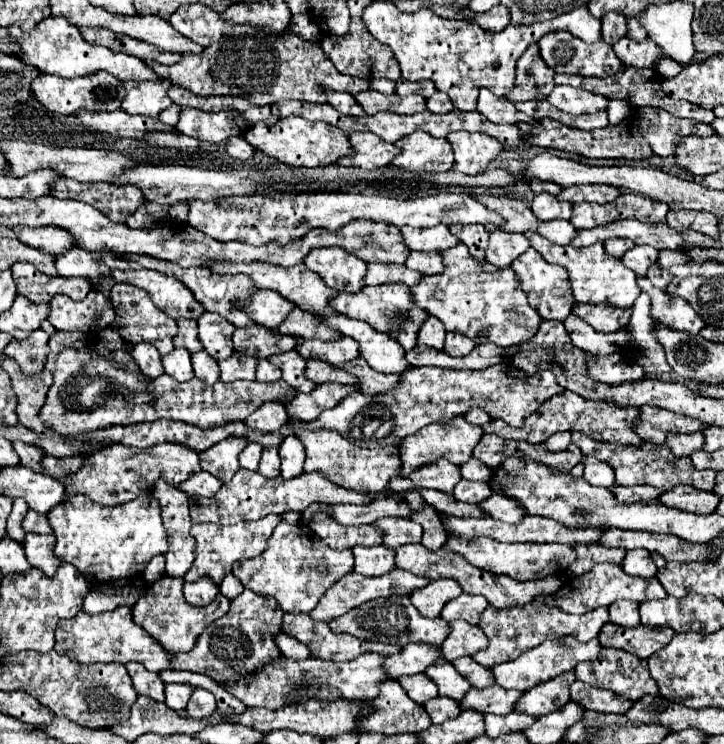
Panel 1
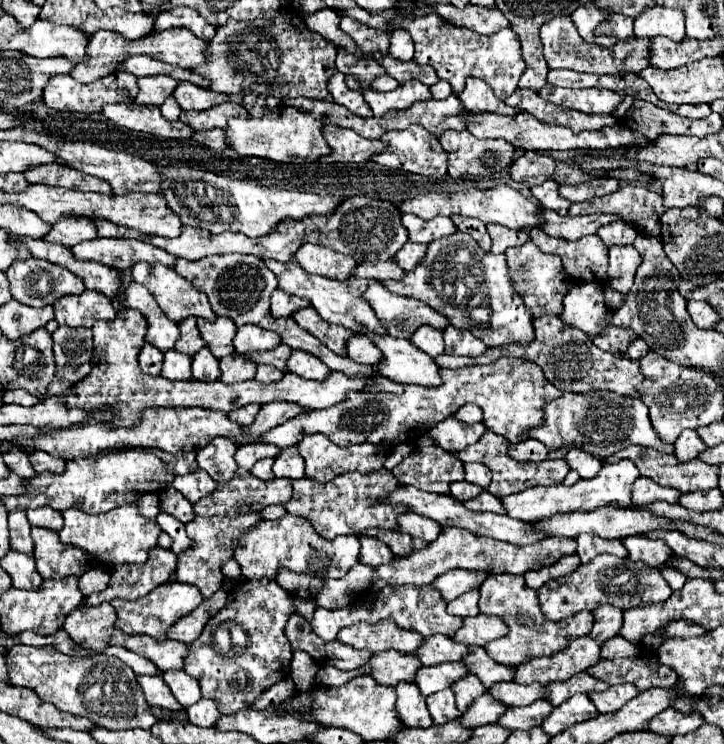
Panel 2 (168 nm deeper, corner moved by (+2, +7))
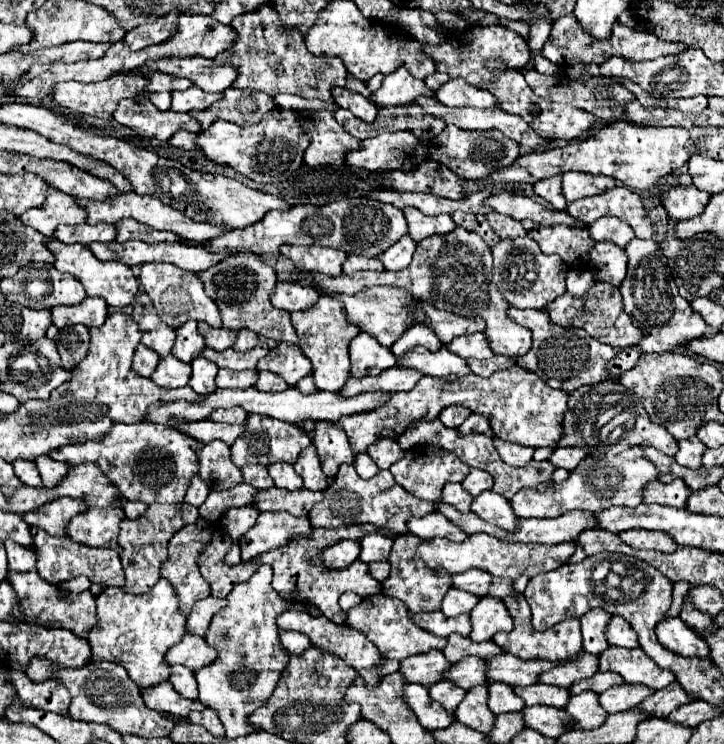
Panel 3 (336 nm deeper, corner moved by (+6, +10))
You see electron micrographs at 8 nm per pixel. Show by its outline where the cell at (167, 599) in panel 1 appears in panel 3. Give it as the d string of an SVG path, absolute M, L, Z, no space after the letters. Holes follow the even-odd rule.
M205 598L205 600L199 600L189 618L187 618L187 632L191 634L197 634L197 636L205 636L209 624L211 624L211 618L217 614L217 610L221 610L225 606L225 598Z

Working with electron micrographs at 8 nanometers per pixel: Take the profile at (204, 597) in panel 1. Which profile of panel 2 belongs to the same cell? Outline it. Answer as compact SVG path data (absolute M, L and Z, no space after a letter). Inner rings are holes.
M173 581L169 585L157 587L153 593L135 599L135 601L121 601L121 599L113 599L111 605L117 611L117 627L125 633L133 633L133 635L151 635L155 639L165 639L167 629L183 615L191 613L197 605L201 605L203 595L201 591L197 591L197 587L189 585L189 583L179 583Z

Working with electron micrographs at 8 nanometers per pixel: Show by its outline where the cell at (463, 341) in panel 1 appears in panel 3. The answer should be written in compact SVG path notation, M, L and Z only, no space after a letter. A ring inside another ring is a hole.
M481 332L453 338L453 342L449 344L449 350L463 358L481 358L483 360L483 358L493 356L493 350L489 348L489 340Z

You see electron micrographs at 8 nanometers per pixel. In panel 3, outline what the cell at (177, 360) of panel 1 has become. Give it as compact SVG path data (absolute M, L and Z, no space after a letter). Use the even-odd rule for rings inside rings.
M171 354L159 362L157 372L153 372L151 376L151 380L161 388L185 386L189 378L191 378L191 364L185 364Z

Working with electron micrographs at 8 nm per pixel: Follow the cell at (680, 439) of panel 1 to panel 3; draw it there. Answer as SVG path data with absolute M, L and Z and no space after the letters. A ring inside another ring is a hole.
M691 436L691 438L679 442L679 452L675 454L675 460L677 460L677 464L681 464L685 468L697 470L703 466L701 456L705 450L707 450L705 444L701 444L701 440L697 436Z

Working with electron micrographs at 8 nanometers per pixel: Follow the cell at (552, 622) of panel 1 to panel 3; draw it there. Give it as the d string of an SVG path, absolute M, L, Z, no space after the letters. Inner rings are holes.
M493 578L493 584L489 588L489 596L503 600L505 606L507 606L507 610L513 616L513 622L515 622L515 628L511 632L499 632L493 638L493 642L497 646L501 646L505 652L515 654L515 656L521 656L525 660L529 660L529 658L545 658L545 660L551 660L551 662L559 662L559 660L565 660L569 656L579 654L579 650L583 648L581 646L579 620L565 620L565 622L557 624L555 628L549 628L545 632L535 632L533 626L531 626L529 604L525 602L525 596L521 596L521 594L517 594L513 590L513 580L511 578Z

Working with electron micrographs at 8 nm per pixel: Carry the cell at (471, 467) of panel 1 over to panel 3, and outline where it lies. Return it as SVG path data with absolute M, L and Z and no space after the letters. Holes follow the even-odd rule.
M471 470L471 472L467 474L467 478L461 482L461 486L463 486L471 496L479 496L481 492L493 488L493 478L489 476L489 472Z

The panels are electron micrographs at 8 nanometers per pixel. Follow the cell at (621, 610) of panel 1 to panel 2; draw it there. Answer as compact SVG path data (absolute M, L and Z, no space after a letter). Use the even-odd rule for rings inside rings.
M601 605L597 609L593 609L595 615L595 623L591 629L591 637L597 639L597 643L605 643L607 639L619 635L621 623L623 623L623 611L619 607L613 605Z

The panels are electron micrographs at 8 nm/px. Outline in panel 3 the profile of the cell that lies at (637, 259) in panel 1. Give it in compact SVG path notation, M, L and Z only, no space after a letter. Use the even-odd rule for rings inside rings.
M595 242L589 262L597 282L621 286L627 272L627 254L619 246L611 242Z

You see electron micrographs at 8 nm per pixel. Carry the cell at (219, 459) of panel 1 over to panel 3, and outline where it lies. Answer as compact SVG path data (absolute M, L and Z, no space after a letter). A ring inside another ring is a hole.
M221 440L205 444L199 452L199 476L209 484L209 490L235 488L243 482L241 470L229 458L229 446Z

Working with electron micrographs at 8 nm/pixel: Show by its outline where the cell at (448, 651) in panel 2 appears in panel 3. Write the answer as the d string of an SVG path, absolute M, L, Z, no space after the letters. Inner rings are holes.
M451 634L449 638L449 644L443 648L443 654L449 662L461 662L465 656L481 656L481 658L487 658L487 656L497 656L497 654L503 654L501 648L497 648L495 642L473 642L469 640L467 636L461 636L461 634Z

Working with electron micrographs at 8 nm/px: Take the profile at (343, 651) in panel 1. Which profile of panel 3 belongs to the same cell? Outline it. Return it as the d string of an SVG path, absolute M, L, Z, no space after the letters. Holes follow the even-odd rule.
M373 594L373 596L363 598L363 602L359 606L349 610L349 616L347 616L345 624L363 632L379 648L383 658L403 660L403 658L409 658L409 656L415 656L415 654L425 654L433 648L441 650L447 644L447 638L433 636L431 632L425 632L423 628L413 626L411 614L405 608L405 604L401 600L389 598L385 594Z

